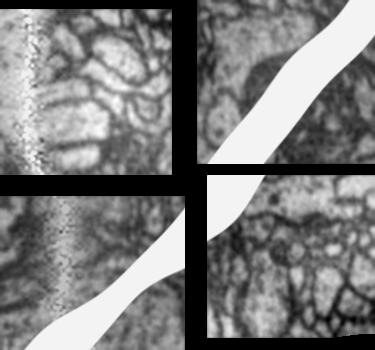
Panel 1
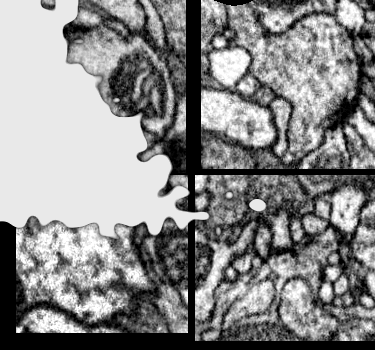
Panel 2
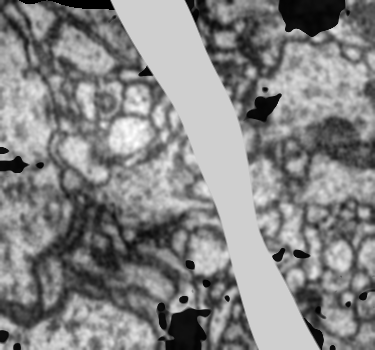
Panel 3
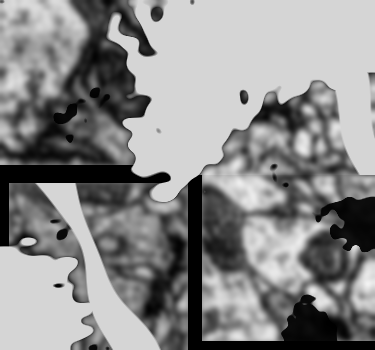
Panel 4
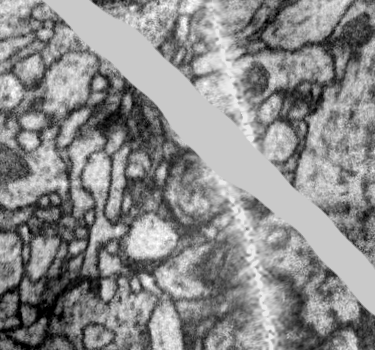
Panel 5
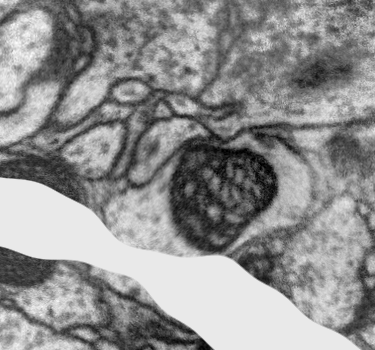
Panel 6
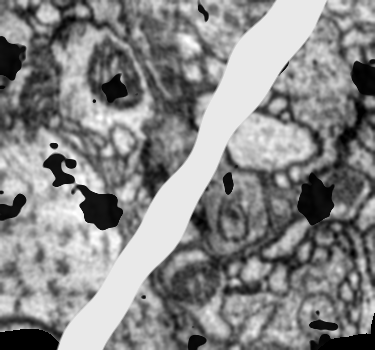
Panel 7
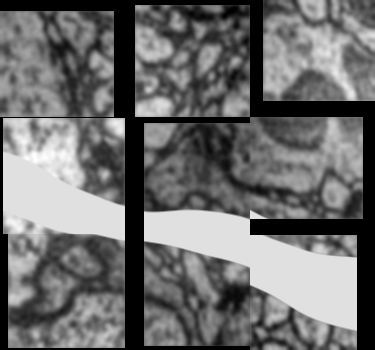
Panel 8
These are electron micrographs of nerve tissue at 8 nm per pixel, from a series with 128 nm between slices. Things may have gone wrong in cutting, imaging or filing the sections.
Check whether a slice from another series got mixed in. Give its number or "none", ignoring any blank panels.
6

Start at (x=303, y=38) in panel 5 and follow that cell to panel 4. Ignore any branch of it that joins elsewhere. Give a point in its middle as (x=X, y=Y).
(x=234, y=181)

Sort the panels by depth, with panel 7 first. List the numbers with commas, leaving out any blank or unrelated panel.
7, 2, 4, 5, 3, 8, 1

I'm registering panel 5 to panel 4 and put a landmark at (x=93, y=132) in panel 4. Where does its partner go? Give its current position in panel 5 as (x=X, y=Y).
(x=230, y=318)

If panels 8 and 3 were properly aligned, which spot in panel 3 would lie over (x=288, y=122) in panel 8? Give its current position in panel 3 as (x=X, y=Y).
(x=328, y=143)

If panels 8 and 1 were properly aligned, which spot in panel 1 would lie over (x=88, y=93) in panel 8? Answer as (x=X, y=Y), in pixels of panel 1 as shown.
(x=53, y=85)

